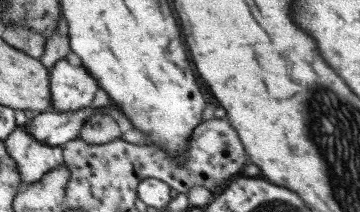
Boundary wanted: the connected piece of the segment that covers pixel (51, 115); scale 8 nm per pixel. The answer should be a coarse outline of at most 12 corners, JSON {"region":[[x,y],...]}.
{"region":[[115,105],[35,113],[23,127],[37,141],[63,146],[90,115],[123,117]]}

